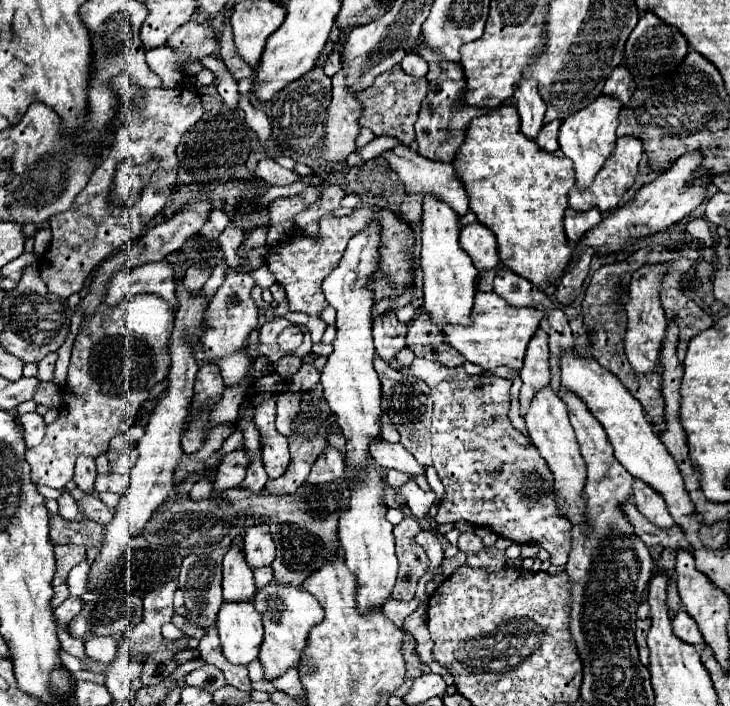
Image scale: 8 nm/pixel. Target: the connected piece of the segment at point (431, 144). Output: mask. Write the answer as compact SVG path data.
M418 39L418 53L430 65L430 71L426 75L428 83L430 83L430 91L424 99L424 105L422 105L422 109L418 113L418 121L416 121L418 153L428 157L428 159L434 159L434 161L454 161L454 157L464 141L464 135L466 135L470 121L474 117L480 117L480 115L492 111L492 109L490 107L472 107L466 103L466 99L464 99L466 75L464 75L460 63L452 65L452 61L440 59L436 53L426 49L420 39Z

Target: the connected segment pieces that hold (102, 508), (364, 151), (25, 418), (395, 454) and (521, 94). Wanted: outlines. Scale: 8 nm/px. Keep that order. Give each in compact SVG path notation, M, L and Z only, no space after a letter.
M86 495L78 503L80 503L80 511L88 519L92 519L92 521L96 521L100 525L108 525L108 521L112 521L112 517L114 517L114 513L96 495Z
M376 137L376 139L370 141L368 145L356 149L356 155L360 155L364 161L368 161L368 159L376 159L376 157L380 157L386 149L394 147L396 143L400 143L396 137Z
M26 413L26 415L18 415L18 421L20 421L22 429L24 429L24 441L26 441L28 447L34 447L44 439L46 423L44 423L42 415Z
M376 439L370 445L370 455L380 467L392 467L392 469L404 471L410 477L426 471L422 465L418 465L418 461L414 461L414 457L402 447L402 443L390 443L386 439Z
M522 79L514 91L516 109L518 109L520 121L522 121L522 133L530 139L536 139L536 135L542 127L544 113L546 113L546 103L538 95L536 85L538 85L536 79Z

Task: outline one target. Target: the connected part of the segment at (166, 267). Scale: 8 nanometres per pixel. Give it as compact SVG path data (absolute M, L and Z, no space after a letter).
M168 261L148 263L130 271L118 273L106 291L104 303L118 305L122 299L132 297L136 293L154 293L166 299L174 309L178 309L178 301L174 295L174 269Z

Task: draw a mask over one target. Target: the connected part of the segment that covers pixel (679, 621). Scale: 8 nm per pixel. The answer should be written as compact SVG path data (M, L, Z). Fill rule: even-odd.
M680 609L674 619L672 619L672 627L674 627L674 633L686 641L686 643L692 643L692 645L698 645L700 641L704 641L700 637L700 631L696 629L696 623L692 621L692 617L688 617L688 613L684 613L684 609Z

